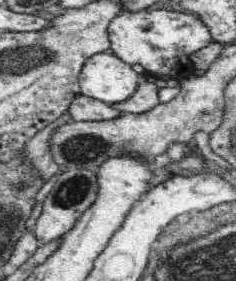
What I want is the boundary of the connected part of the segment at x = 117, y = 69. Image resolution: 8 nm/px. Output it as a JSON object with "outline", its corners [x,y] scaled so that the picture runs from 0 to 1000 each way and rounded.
{"outline":[[[415,189],[356,224],[335,302],[347,338],[470,374],[547,352],[606,274],[479,192]]]}

